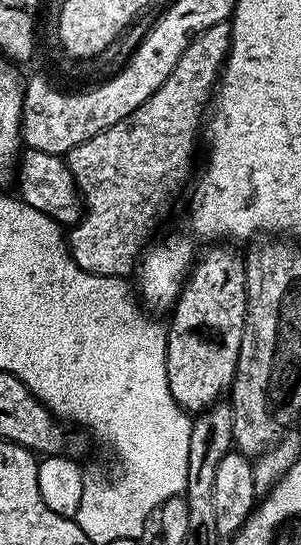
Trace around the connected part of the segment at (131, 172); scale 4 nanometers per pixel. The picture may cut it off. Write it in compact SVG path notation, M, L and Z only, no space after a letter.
M223 22L198 35L175 65L171 77L167 77L167 81L163 81L163 85L159 85L154 95L139 105L135 113L95 133L95 137L75 145L75 149L69 151L67 162L77 182L77 189L83 196L81 220L72 224L67 231L69 252L79 269L92 275L125 277L136 268L143 248L150 242L149 234L157 227L157 218L169 207L169 195L175 194L181 187L180 179L189 167L189 154L193 151L193 138L196 135L198 138L211 92L229 53L232 32L232 26Z

